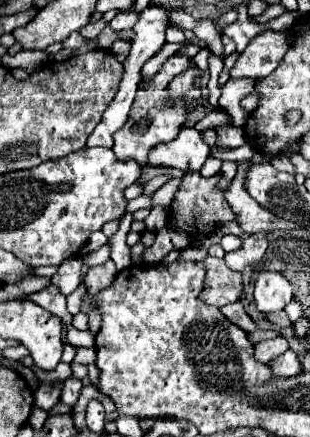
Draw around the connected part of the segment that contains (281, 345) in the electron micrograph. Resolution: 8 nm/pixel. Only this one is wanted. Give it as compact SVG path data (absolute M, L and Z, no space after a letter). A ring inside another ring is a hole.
M276 337L276 339L268 339L268 341L260 341L254 345L254 359L258 363L268 363L270 359L282 355L288 349L288 341L284 337Z

